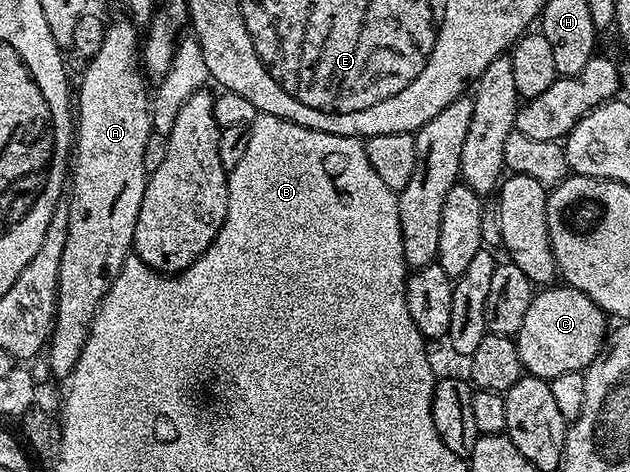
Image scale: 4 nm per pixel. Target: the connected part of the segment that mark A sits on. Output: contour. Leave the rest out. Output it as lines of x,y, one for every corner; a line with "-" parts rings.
132,20
117,21
108,26
103,39
103,47
99,47
99,51
94,57
88,58
85,74
81,77
81,91
79,93
79,111
75,117
75,158
71,163
71,189
73,185
73,193
69,197
70,201
70,223
67,227
66,249
63,251
62,265
59,267
58,273
58,312
56,314
56,322
53,324
51,346
49,354
52,359
53,375
57,379
68,378
69,372
75,367
75,363
79,359
79,355
83,351
85,341
89,337
89,331
93,327
93,316
97,313
97,308
101,305
101,300
107,295
107,291
111,287
111,283
119,275
119,271
125,266
125,261
131,255
133,249
133,236
135,235
135,223
139,219
139,203
143,203
143,191
147,174
144,169
143,151
147,144
148,135
151,130
150,122
150,104
151,95
149,91
145,91
147,86
146,76
143,74
143,66
139,60
139,33
137,37
138,26

